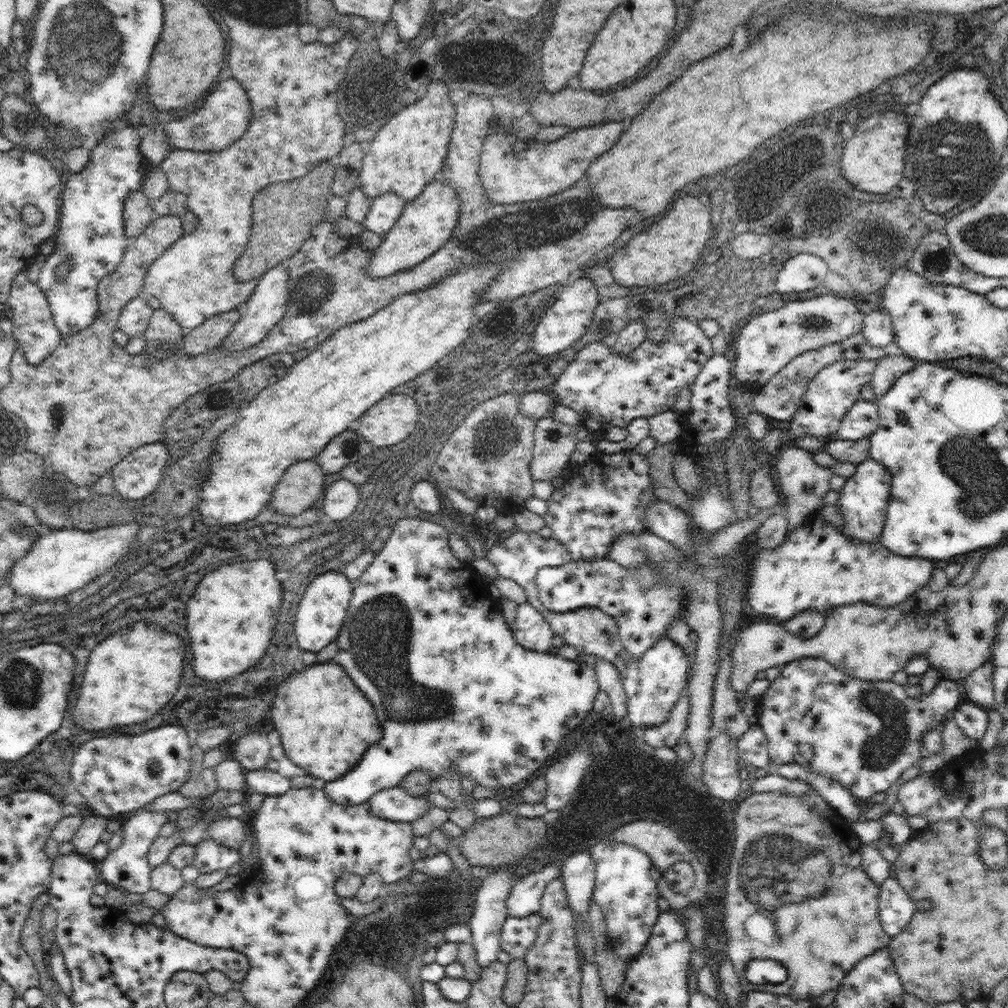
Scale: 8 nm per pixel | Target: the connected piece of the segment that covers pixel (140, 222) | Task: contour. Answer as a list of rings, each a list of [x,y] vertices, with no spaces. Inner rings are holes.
[[[140,189],[132,192],[124,202],[124,229],[126,238],[131,241],[144,232],[155,218],[153,202]]]

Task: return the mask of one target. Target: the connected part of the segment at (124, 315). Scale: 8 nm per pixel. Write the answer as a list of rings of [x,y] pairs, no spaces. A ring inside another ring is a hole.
[[[136,295],[119,314],[117,329],[132,338],[144,337],[152,313],[150,303]]]

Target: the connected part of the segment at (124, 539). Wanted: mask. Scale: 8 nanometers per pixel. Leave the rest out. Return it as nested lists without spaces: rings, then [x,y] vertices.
[[[136,524],[112,525],[102,527],[96,531],[84,532],[83,530],[55,529],[50,534],[40,535],[29,551],[20,557],[5,576],[5,580],[10,588],[20,596],[29,596],[34,600],[54,600],[60,596],[66,596],[69,592],[74,592],[76,588],[82,588],[88,581],[102,573],[108,572],[121,556],[131,547],[136,540],[137,532],[140,530]]]

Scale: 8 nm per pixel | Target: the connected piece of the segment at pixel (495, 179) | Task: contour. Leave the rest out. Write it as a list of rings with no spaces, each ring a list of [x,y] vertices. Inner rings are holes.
[[[615,120],[580,127],[551,142],[520,139],[514,124],[506,130],[490,130],[483,144],[479,168],[484,193],[492,203],[508,206],[543,200],[562,193],[575,183],[583,182],[589,164],[616,144],[625,124]]]

